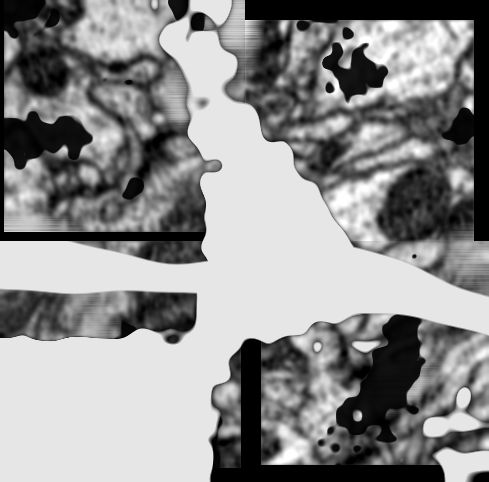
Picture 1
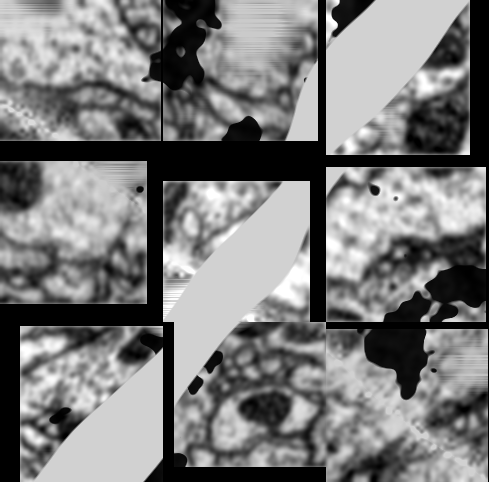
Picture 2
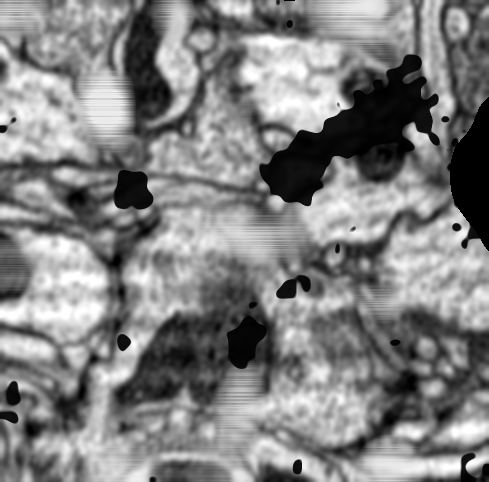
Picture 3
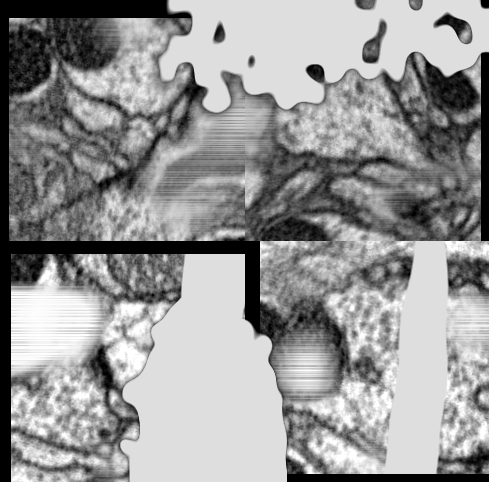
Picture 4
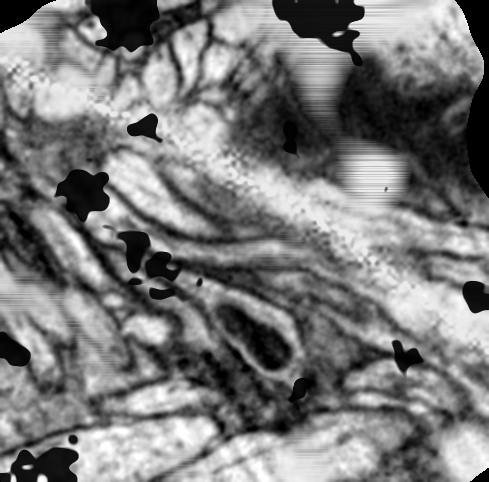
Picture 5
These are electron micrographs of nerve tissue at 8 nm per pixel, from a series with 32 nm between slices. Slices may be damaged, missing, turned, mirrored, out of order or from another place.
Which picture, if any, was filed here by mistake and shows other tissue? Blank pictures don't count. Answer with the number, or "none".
5

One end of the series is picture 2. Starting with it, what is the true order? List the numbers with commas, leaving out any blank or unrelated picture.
2, 4, 3, 1

